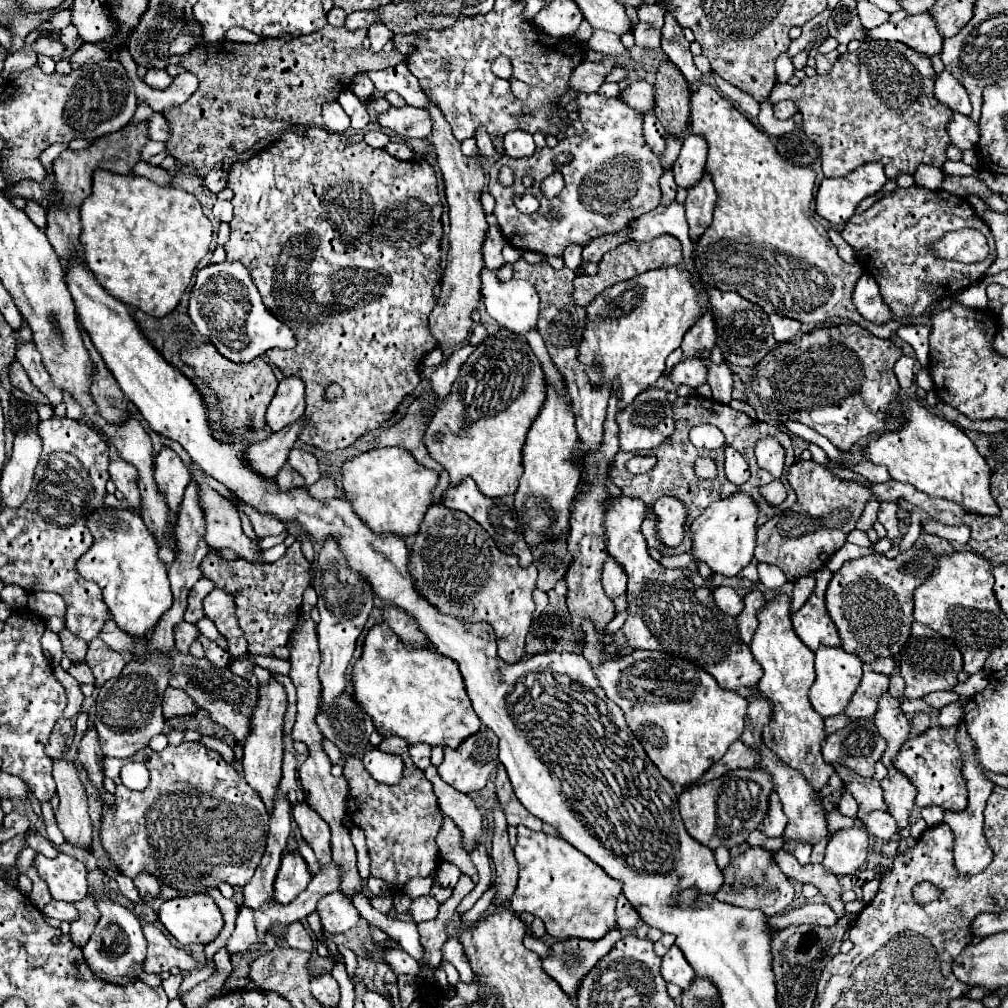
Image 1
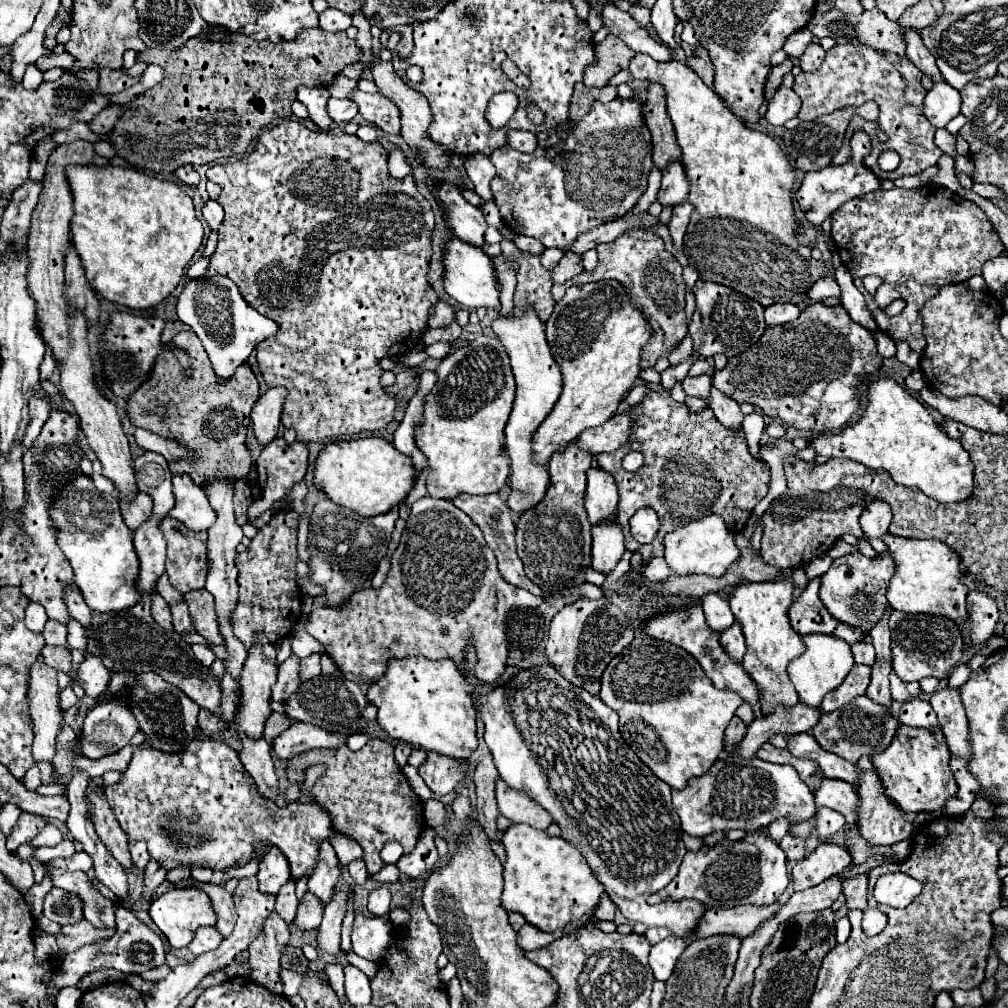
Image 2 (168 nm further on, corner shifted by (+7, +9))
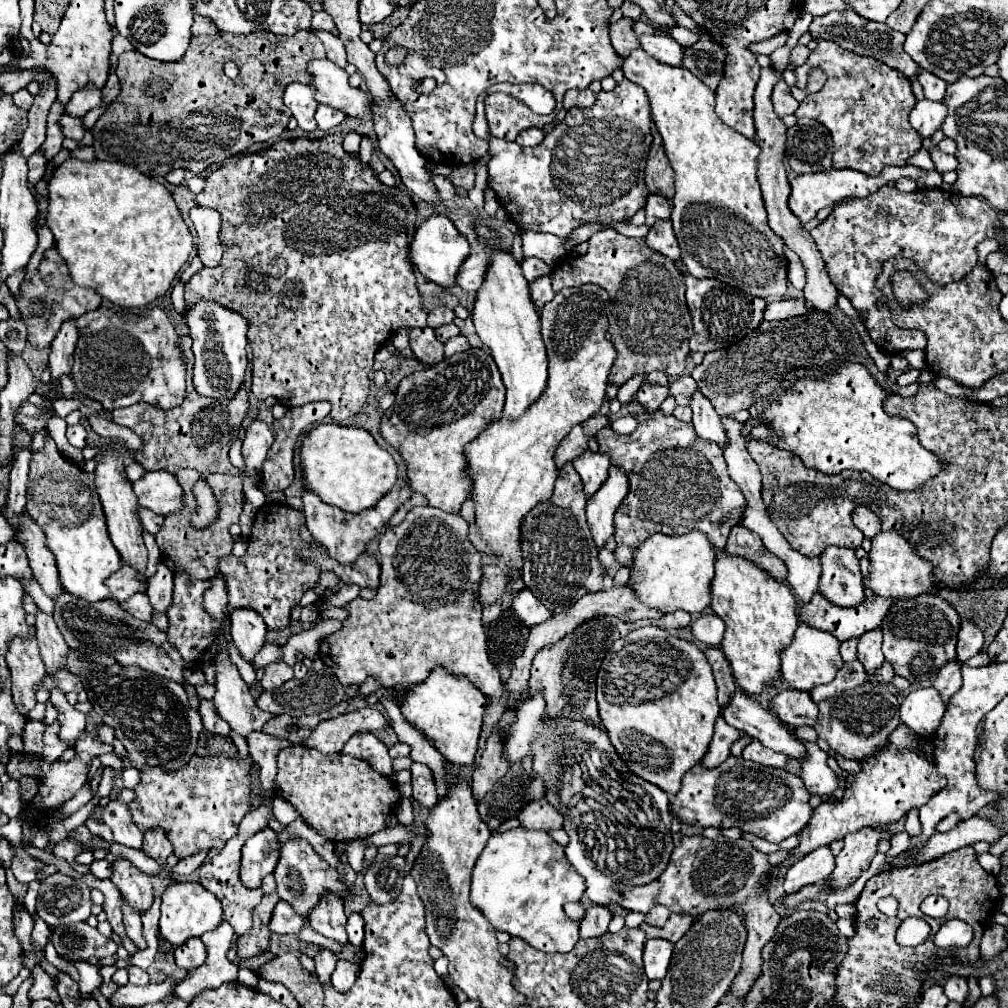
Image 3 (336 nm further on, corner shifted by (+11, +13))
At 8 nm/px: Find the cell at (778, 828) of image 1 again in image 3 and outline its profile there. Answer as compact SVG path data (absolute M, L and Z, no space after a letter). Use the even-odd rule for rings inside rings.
M676 833L674 851L670 855L670 863L664 869L664 873L648 885L640 885L634 889L618 889L618 893L622 893L622 909L636 911L642 915L650 913L654 905L664 905L672 913L680 913L680 915L700 915L710 909L724 909L724 907L738 911L744 917L748 939L742 951L742 967L736 979L732 981L730 993L738 1001L744 1001L744 997L748 995L760 973L762 947L774 937L776 927L780 923L780 915L774 911L774 907L768 901L768 889L766 889L766 883L770 879L768 871L770 871L770 863L766 855L756 851L744 839L706 841L692 855L692 837Z

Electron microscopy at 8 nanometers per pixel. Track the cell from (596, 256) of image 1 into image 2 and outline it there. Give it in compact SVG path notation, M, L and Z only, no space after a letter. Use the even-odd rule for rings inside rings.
M568 251L560 263L554 267L554 273L552 273L552 281L554 283L564 283L572 277L576 277L578 273L582 273L584 267L582 267L582 255L580 253L574 253L574 251Z

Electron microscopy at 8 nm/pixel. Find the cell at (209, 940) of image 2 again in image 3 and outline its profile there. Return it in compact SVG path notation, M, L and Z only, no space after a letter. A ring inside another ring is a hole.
M190 939L174 949L174 961L180 969L192 971L206 961L206 947L200 939Z

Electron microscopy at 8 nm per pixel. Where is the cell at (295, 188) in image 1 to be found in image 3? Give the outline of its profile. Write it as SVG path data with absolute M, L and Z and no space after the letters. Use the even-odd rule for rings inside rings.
M330 135L318 141L300 137L300 139L288 139L288 141L276 141L272 147L250 153L240 157L236 163L224 163L222 167L210 171L206 175L206 187L196 195L196 205L214 209L222 215L222 227L220 227L220 245L224 249L220 267L214 269L202 269L198 271L188 283L184 291L184 299L188 305L196 305L198 301L214 301L218 305L224 305L230 311L240 313L250 321L248 329L248 341L254 351L254 371L252 371L252 393L258 399L276 397L282 405L288 407L300 407L312 401L330 401L332 421L344 421L354 417L362 405L366 403L366 397L370 393L370 371L374 365L374 355L386 343L392 339L398 329L402 327L426 327L426 311L420 305L420 293L416 289L416 277L414 267L408 261L410 241L416 231L416 207L410 195L398 187L386 187L378 181L378 177L370 169L360 167L358 157L350 157L342 149L342 135Z

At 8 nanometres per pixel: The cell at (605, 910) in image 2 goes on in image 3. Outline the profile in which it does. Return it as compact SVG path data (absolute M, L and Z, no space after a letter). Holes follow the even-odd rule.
M592 905L586 909L586 915L580 921L580 937L600 937L608 931L608 923L612 919L612 913L606 907Z

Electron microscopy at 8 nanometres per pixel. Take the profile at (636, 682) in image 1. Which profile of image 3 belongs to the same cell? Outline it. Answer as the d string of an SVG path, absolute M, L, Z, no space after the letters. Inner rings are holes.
M660 627L634 629L624 639L614 641L612 649L606 653L596 679L596 697L602 727L628 769L668 795L676 795L686 771L698 765L706 755L714 721L720 715L712 667L704 653L694 643L672 637Z

